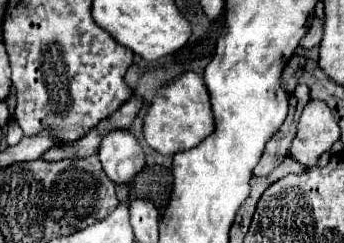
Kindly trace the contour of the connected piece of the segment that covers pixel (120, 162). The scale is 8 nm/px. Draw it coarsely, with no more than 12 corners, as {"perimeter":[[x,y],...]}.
{"perimeter":[[128,130],[110,132],[100,162],[114,184],[128,184],[146,166]]}

